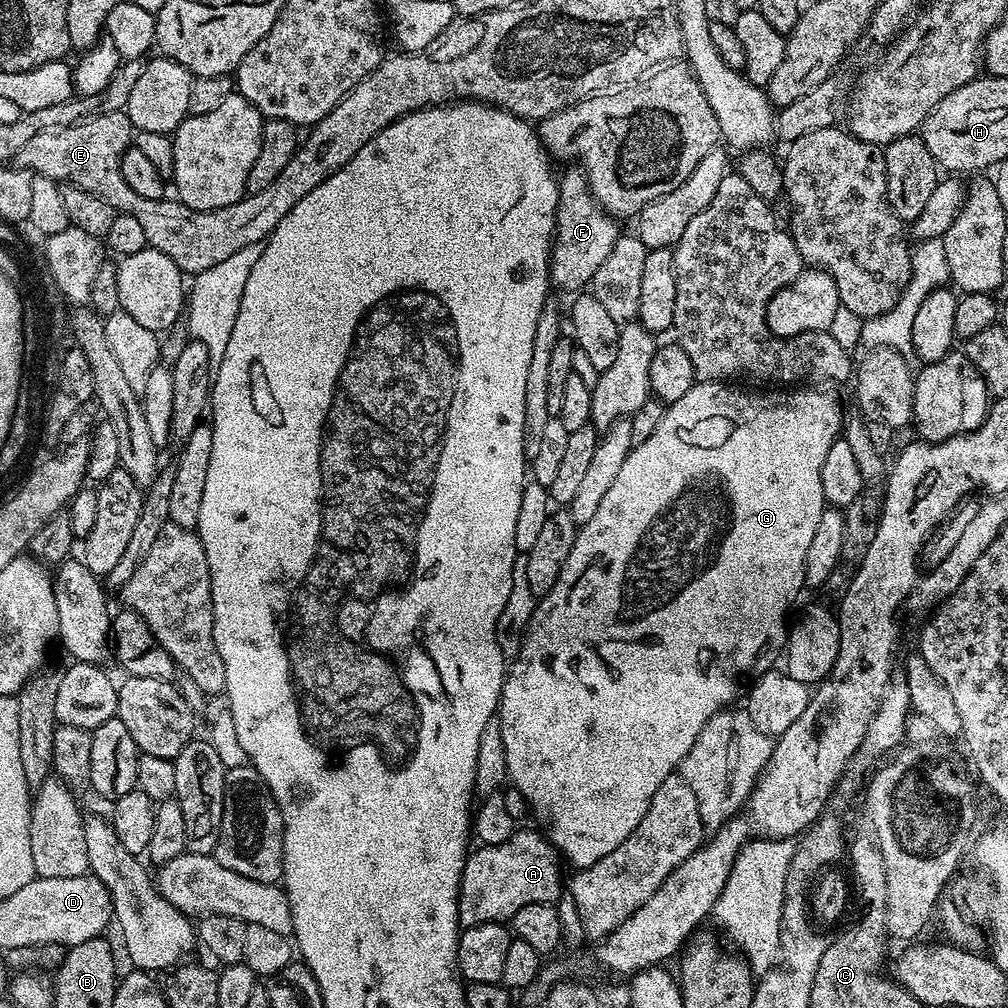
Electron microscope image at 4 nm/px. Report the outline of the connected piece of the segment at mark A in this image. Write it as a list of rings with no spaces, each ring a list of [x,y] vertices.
[[[517,830],[506,842],[486,844],[469,851],[464,859],[458,898],[458,918],[461,929],[482,922],[502,924],[511,921],[522,906],[534,902],[556,904],[562,893],[560,864],[562,857],[548,837],[536,832]]]

